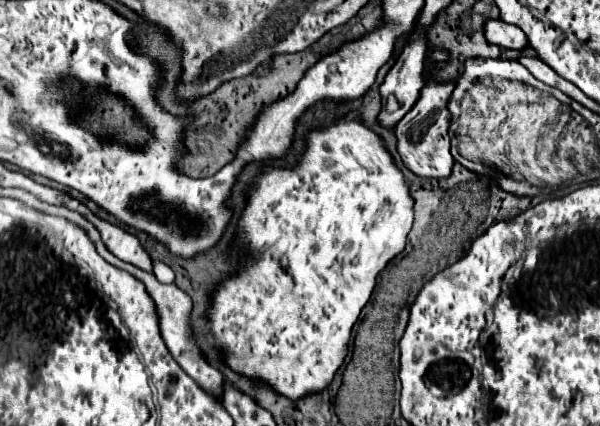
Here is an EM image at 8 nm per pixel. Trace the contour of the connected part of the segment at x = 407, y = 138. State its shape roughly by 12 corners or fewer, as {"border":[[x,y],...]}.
{"border":[[428,74],[398,122],[398,152],[418,176],[452,172],[448,98]]}

